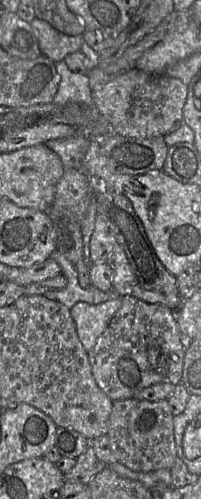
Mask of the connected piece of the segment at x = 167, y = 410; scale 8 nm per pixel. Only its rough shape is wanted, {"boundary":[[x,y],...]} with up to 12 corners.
{"boundary":[[167,399],[114,401],[107,436],[132,471],[177,458]]}

